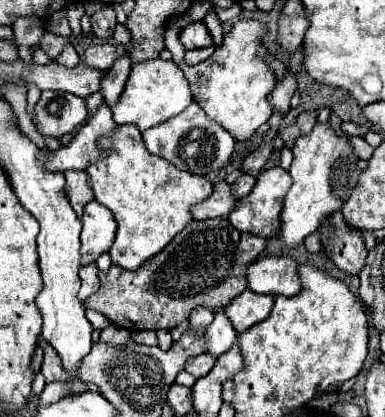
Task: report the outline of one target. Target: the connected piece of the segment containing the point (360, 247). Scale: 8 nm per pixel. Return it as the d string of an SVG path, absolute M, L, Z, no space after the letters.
M341 211L331 215L331 223L335 227L335 231L331 235L331 245L329 245L331 259L341 271L355 277L365 267L365 259L367 259L365 241L361 239L361 235L357 231L349 229Z

